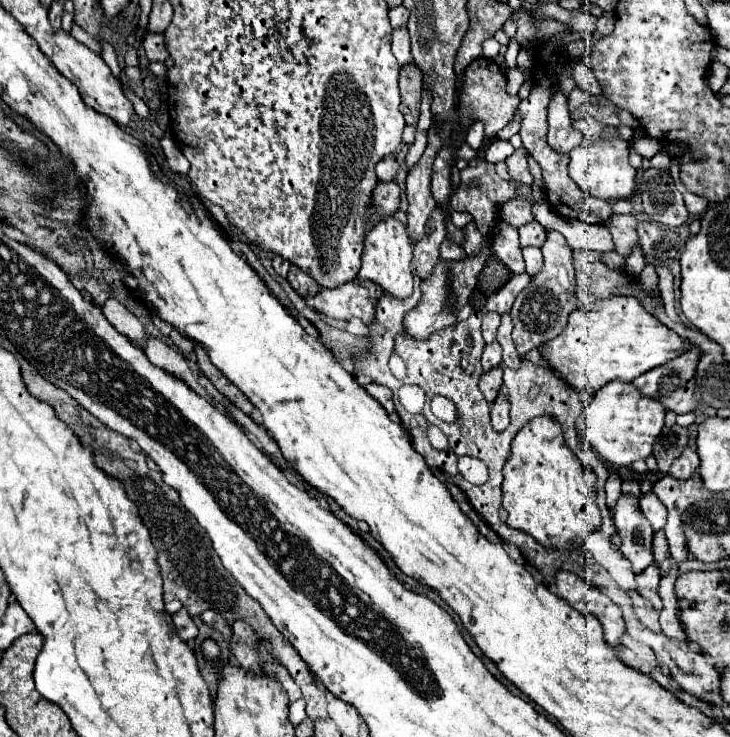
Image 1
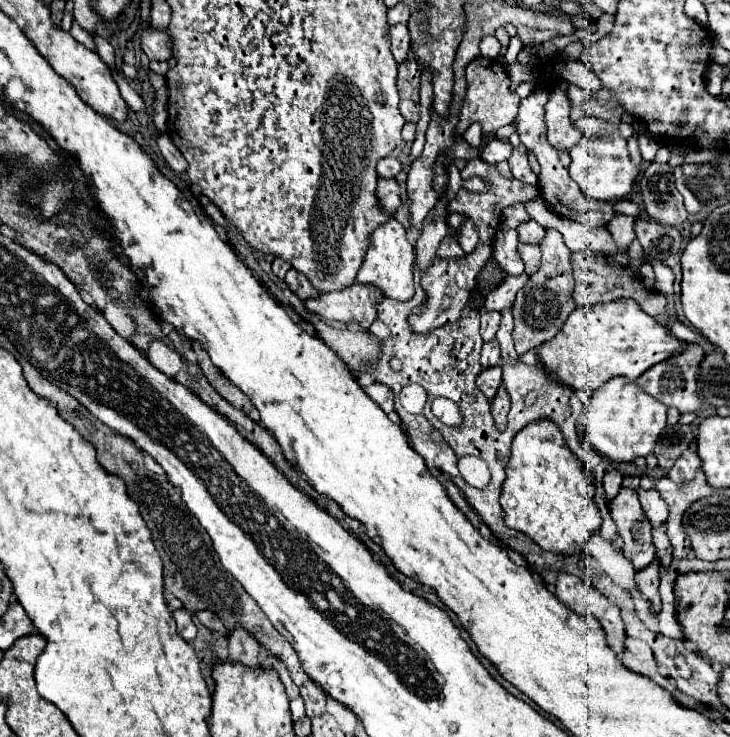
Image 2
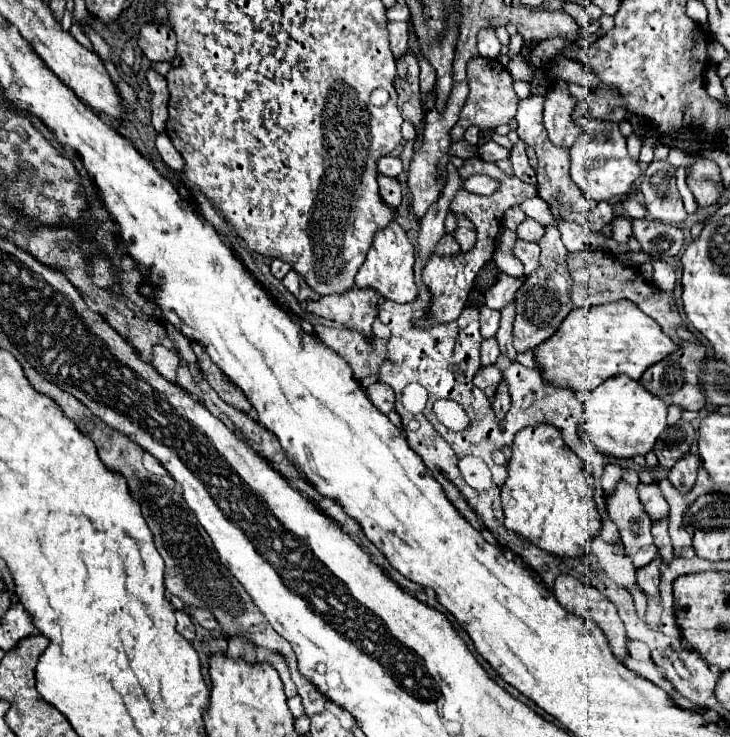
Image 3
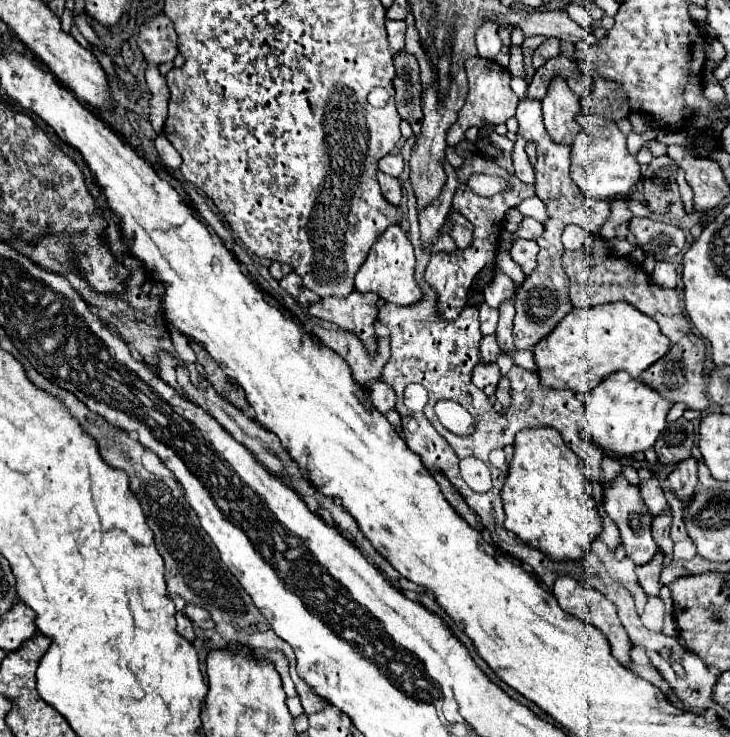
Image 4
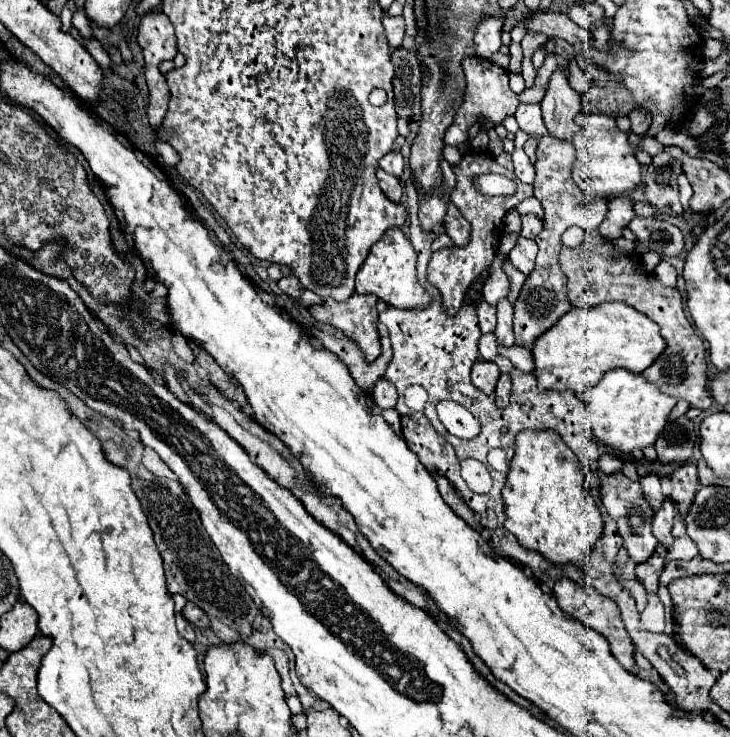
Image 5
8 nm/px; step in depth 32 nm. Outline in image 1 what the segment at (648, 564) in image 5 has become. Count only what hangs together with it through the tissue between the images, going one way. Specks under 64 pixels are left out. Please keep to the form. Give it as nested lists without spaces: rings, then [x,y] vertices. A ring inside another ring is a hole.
[[[650,564],[646,568],[646,572],[640,572],[636,576],[636,584],[638,584],[638,594],[642,598],[646,598],[656,610],[662,610],[662,600],[658,596],[658,584],[660,584],[660,570],[656,564]]]

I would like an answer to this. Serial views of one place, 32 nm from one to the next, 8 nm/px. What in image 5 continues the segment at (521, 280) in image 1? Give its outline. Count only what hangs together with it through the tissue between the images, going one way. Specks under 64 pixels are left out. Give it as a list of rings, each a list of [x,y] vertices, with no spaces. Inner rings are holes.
[[[496,254],[492,264],[490,264],[490,274],[484,282],[484,300],[488,300],[488,304],[496,304],[496,300],[502,300],[508,296],[508,288],[510,288],[510,280],[502,268],[504,264],[504,256]]]

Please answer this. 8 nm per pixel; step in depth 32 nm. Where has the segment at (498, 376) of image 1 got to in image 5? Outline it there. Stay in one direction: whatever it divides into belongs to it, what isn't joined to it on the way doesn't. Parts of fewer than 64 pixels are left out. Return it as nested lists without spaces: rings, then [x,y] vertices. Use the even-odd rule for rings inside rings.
[[[476,360],[472,364],[472,384],[480,388],[484,394],[492,394],[496,388],[496,380],[500,376],[500,368],[494,362],[486,360]]]

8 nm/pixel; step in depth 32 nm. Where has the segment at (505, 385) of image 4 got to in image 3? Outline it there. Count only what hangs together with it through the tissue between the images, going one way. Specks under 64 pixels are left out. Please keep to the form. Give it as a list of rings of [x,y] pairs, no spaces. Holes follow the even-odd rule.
[[[502,380],[502,382],[498,384],[498,390],[496,390],[496,394],[494,394],[492,408],[494,408],[494,412],[496,412],[498,418],[504,418],[506,412],[510,410],[510,394],[508,394],[508,384],[506,384],[506,380]]]

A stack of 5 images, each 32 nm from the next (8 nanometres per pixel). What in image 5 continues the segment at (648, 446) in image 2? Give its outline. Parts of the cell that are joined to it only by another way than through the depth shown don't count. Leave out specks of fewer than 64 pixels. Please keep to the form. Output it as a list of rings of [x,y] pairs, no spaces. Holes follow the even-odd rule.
[[[624,368],[608,372],[600,378],[596,386],[586,392],[586,406],[590,410],[590,428],[598,442],[620,452],[632,452],[636,448],[646,448],[656,442],[656,436],[666,426],[670,410],[676,406],[676,398],[660,392],[654,384],[646,382],[642,374],[632,374]]]

